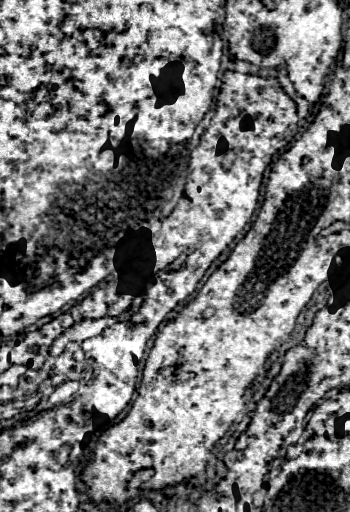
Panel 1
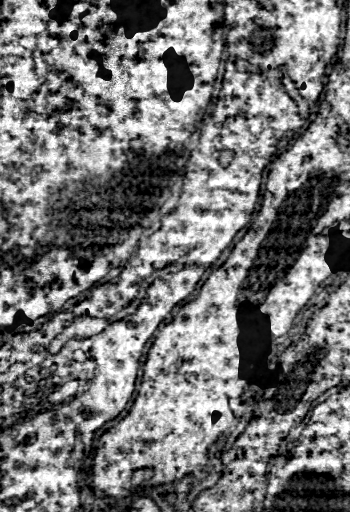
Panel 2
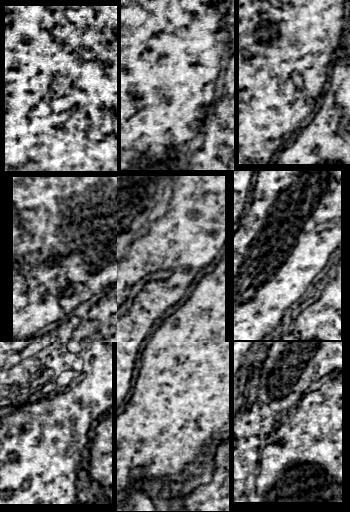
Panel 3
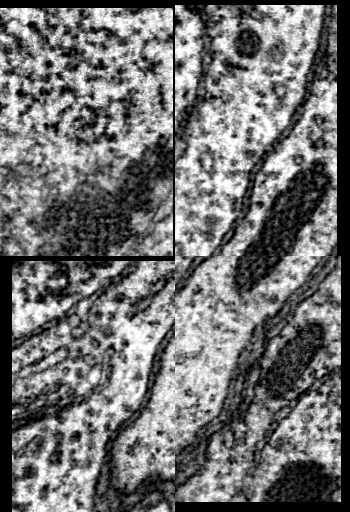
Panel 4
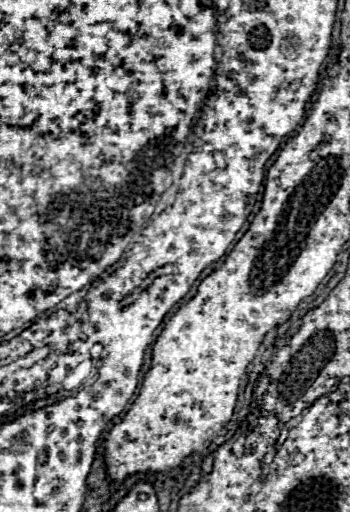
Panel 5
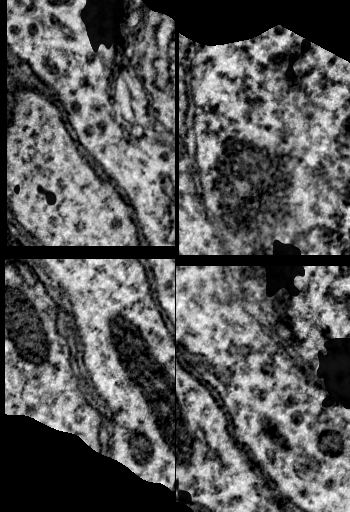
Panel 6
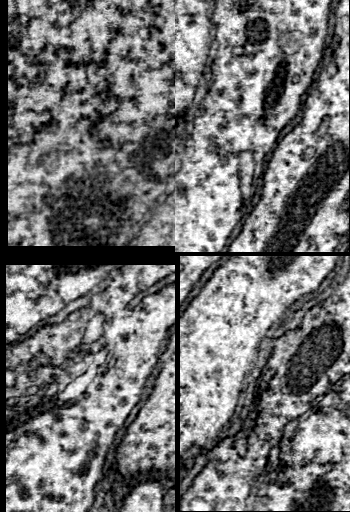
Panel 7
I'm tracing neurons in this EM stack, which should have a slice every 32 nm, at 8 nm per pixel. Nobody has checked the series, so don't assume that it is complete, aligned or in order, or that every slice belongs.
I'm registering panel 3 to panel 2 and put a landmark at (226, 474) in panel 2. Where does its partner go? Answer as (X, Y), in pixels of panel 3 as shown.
(222, 472)

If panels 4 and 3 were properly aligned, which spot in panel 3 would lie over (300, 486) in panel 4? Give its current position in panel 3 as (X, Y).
(302, 485)

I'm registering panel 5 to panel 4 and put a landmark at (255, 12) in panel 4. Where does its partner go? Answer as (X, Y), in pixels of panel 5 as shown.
(268, 8)

